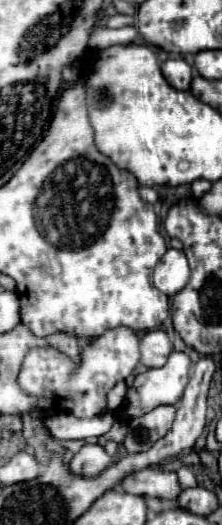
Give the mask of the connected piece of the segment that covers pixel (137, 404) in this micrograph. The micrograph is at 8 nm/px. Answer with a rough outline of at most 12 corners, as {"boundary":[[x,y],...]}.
{"boundary":[[173,351],[161,369],[135,375],[119,421],[175,405],[191,359]]}

